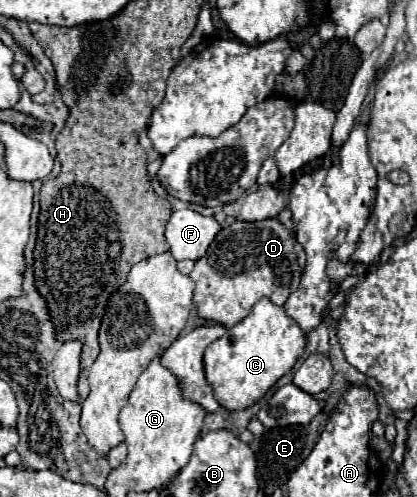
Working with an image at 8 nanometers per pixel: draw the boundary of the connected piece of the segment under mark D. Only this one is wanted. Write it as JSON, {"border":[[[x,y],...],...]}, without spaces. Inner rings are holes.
{"border":[[[277,218],[261,222],[237,220],[217,234],[213,246],[207,250],[205,258],[195,262],[189,276],[195,282],[193,302],[199,316],[231,328],[249,316],[259,298],[285,304],[289,294],[297,290],[301,270],[297,264],[295,236]]]}

